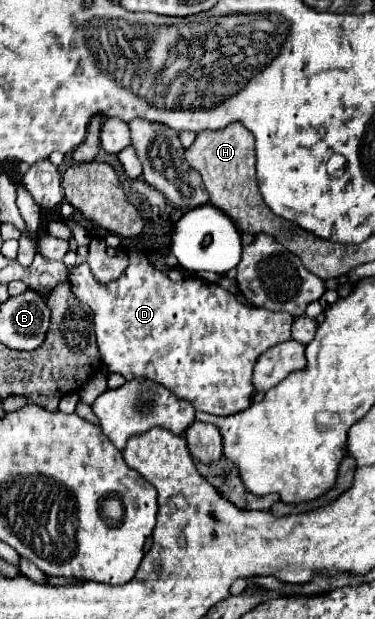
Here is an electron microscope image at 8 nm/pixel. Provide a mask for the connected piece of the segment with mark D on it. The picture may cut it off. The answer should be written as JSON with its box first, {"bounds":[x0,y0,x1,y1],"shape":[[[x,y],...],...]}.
{"bounds":[69,253,291,417],"shape":[[[131,253],[133,259],[117,281],[105,285],[99,283],[87,263],[77,265],[69,275],[75,297],[87,303],[93,311],[97,347],[107,371],[119,373],[127,381],[149,379],[163,385],[177,399],[189,401],[197,411],[221,417],[245,411],[253,397],[253,365],[263,351],[291,339],[291,315],[285,311],[267,311],[261,307],[243,305],[227,289],[199,277],[185,277],[175,283],[163,271],[155,269],[143,253]]]}

